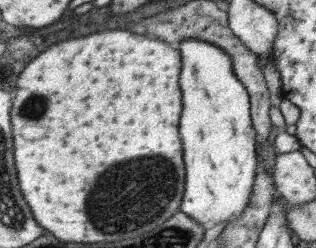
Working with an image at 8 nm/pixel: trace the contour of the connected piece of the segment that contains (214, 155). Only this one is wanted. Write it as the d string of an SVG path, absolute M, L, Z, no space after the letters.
M186 38L177 50L182 91L178 135L185 169L179 211L205 228L222 221L232 225L248 203L257 162L247 91L234 75L230 57L219 47Z

